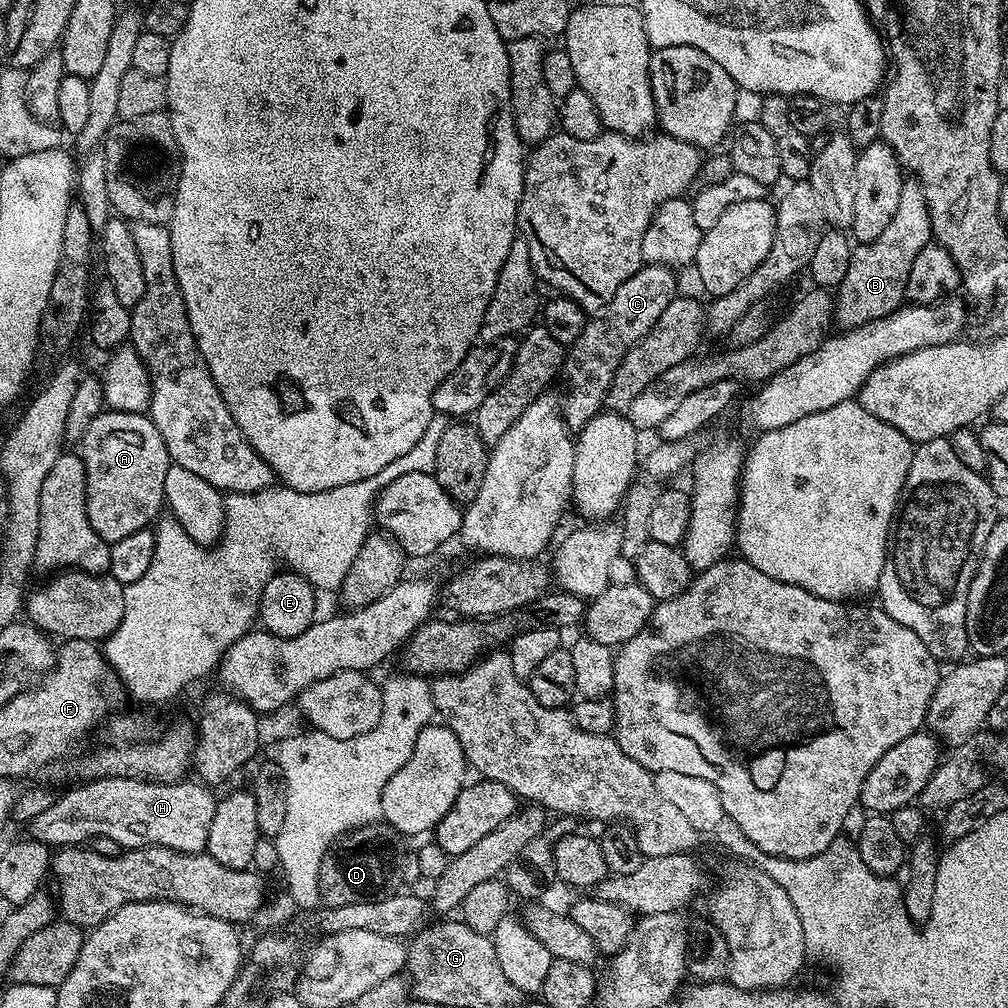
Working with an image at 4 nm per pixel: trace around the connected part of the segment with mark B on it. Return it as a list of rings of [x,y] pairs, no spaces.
[[[905,179],[902,194],[898,198],[898,210],[890,218],[886,230],[869,244],[857,243],[852,249],[846,278],[834,292],[834,320],[841,329],[857,328],[866,322],[875,322],[888,316],[905,303],[906,278],[910,278],[910,266],[918,258],[918,250],[933,239],[932,223],[922,194],[915,179]]]

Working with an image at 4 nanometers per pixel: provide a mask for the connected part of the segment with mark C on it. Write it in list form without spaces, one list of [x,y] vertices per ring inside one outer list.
[[[644,264],[610,298],[610,302],[601,312],[589,319],[582,334],[567,349],[562,381],[568,387],[568,393],[562,396],[562,411],[569,429],[579,430],[590,422],[605,407],[610,382],[622,366],[622,358],[631,348],[640,343],[640,339],[652,329],[654,322],[662,318],[662,310],[678,295],[676,289],[677,273],[666,266]]]

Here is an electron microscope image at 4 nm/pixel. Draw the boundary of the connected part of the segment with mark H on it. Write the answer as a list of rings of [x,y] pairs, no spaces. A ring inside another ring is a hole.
[[[101,776],[92,778],[87,781],[89,784],[80,784],[77,788],[72,788],[69,792],[64,792],[53,799],[50,806],[46,806],[46,810],[42,810],[42,814],[38,814],[38,818],[30,821],[31,839],[38,841],[40,844],[47,844],[53,849],[59,850],[65,846],[80,846],[90,841],[96,835],[99,837],[110,838],[120,844],[121,849],[145,848],[148,844],[154,846],[166,846],[170,850],[178,850],[179,852],[203,852],[207,849],[208,839],[210,838],[210,822],[214,822],[214,810],[216,809],[217,797],[212,796],[213,789],[205,786],[203,783],[188,784],[189,782],[181,782],[178,784],[153,784],[147,780],[132,780],[128,776]]]

